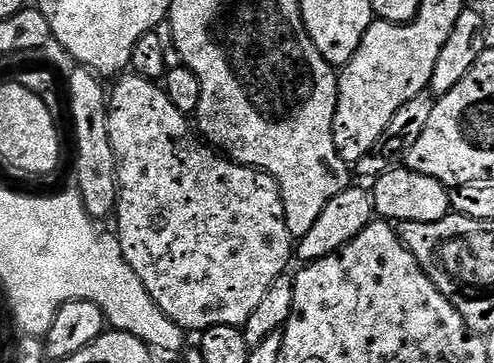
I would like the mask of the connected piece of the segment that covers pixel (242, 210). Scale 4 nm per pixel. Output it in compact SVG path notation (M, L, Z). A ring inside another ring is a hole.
M134 73L124 74L119 81L120 83L115 88L110 88L109 91L107 128L119 174L119 202L115 205L113 215L114 218L119 218L117 234L121 253L137 276L141 277L141 282L149 291L150 297L153 297L153 301L157 301L159 308L177 326L188 332L196 331L196 333L205 332L217 325L242 328L243 323L249 321L253 309L257 309L257 305L261 305L265 293L269 293L269 285L273 285L273 281L277 281L277 277L288 270L287 262L290 261L291 255L293 259L293 240L289 233L289 225L285 221L285 205L277 181L269 173L259 171L255 167L235 163L200 138L192 120L188 116L182 115L177 109L177 105L173 105L173 101L169 101L167 92L158 82L142 79L141 76Z

